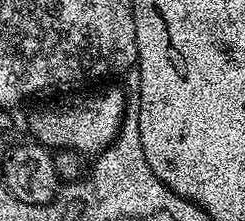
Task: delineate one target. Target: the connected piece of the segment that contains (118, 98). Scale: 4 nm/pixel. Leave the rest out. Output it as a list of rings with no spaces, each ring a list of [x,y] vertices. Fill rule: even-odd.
[[[107,87],[80,103],[71,103],[68,107],[55,107],[52,111],[43,111],[31,119],[31,131],[34,142],[42,143],[48,149],[66,149],[84,153],[98,153],[109,146],[119,135],[119,127],[128,110],[129,100],[124,88]]]

